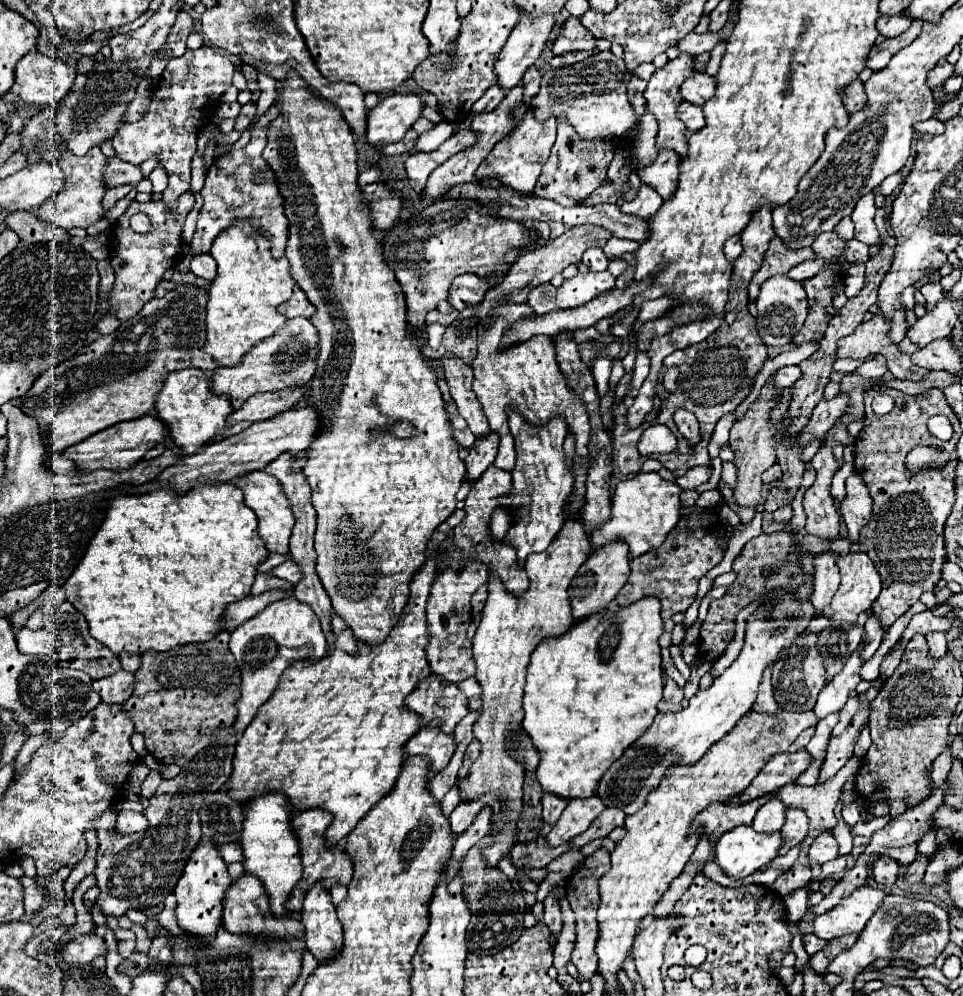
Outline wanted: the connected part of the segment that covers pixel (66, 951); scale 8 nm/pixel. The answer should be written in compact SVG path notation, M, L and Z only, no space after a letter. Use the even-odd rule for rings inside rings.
M79 934L63 946L61 954L63 954L63 960L67 964L83 966L83 964L93 962L97 956L105 956L107 946L105 946L105 940L99 938L97 934L91 934L91 936L89 934Z

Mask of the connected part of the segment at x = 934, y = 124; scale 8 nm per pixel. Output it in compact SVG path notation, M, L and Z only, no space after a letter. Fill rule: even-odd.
M929 118L929 120L925 120L925 122L917 122L917 132L921 132L921 134L941 134L941 132L945 132L945 126L943 126L943 122L939 122L939 120L935 120L935 118Z

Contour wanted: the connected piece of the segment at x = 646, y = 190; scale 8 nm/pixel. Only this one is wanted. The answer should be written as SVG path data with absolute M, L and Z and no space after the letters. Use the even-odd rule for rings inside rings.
M642 183L637 192L637 198L633 202L623 202L621 210L625 214L633 214L643 220L649 220L653 214L657 214L657 210L661 208L661 202L663 198L655 190L651 190L649 186Z

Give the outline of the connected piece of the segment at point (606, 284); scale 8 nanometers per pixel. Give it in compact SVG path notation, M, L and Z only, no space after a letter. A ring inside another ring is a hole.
M605 270L605 272L587 272L587 274L577 274L575 278L565 280L557 288L557 306L559 308L575 308L581 306L601 292L607 292L615 286L615 278Z

